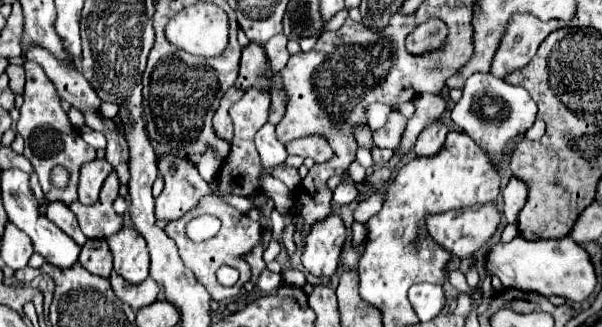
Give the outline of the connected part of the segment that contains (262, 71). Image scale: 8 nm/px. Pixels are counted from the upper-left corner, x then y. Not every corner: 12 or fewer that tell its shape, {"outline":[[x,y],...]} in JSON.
{"outline":[[261,43],[243,47],[241,89],[271,93],[269,123],[285,115],[287,93]]}

